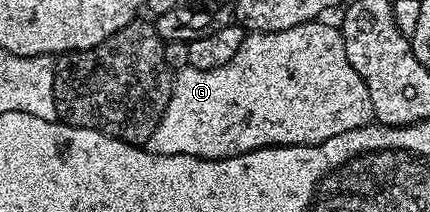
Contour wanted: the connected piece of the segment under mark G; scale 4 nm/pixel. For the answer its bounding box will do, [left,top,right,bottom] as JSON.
[145,21,375,159]

